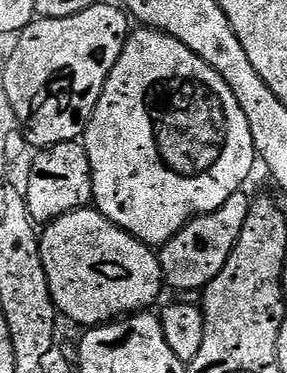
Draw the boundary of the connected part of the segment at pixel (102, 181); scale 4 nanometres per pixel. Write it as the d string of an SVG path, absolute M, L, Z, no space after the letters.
M139 28L136 34L134 31L128 37L117 64L113 64L113 72L109 72L105 80L105 88L97 100L95 111L81 141L89 156L89 168L93 176L94 209L101 211L113 224L117 224L117 228L129 232L134 238L152 248L163 247L170 238L177 236L177 232L181 232L188 222L198 218L200 214L212 214L214 210L221 208L221 204L225 204L229 196L244 189L243 185L246 184L251 169L257 166L253 132L249 132L249 120L245 120L245 112L241 104L237 104L237 96L233 96L229 84L225 84L223 77L213 68L209 68L209 64L205 64L201 56L189 52L185 44L181 44L173 36L150 28Z

